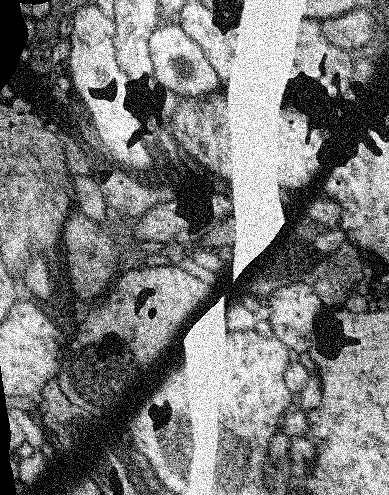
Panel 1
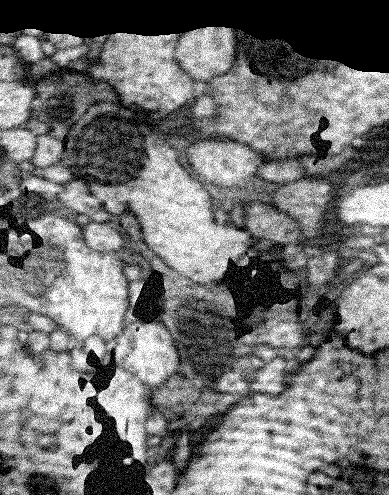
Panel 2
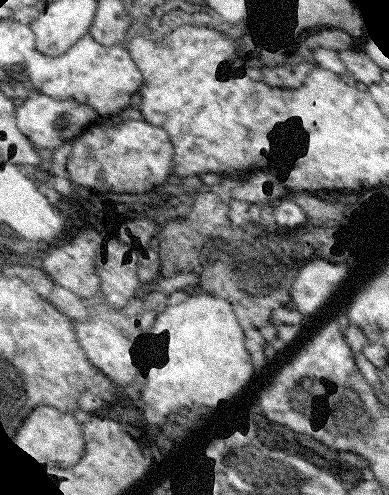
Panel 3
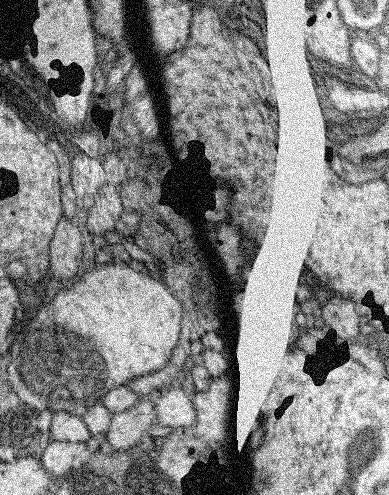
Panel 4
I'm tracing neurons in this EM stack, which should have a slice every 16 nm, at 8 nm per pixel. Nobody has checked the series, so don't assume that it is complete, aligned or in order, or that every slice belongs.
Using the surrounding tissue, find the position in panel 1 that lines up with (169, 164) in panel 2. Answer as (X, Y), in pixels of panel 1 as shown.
(103, 314)

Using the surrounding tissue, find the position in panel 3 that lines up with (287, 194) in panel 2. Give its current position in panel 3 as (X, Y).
(81, 284)

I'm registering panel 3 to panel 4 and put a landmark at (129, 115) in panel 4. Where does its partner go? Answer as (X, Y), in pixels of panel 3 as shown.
(106, 192)

